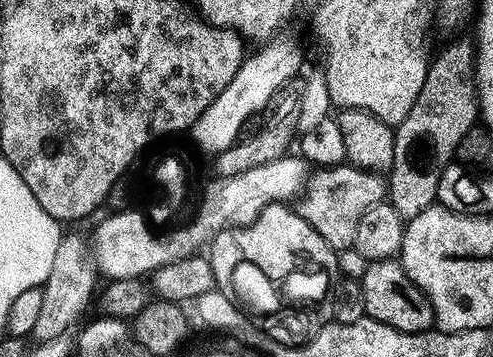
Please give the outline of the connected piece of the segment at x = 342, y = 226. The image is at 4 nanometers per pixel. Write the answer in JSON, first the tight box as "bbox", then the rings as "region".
{"bbox":[295,165,387,253],"region":[[[352,165],[322,167],[306,178],[305,189],[296,200],[295,210],[319,233],[319,237],[323,237],[323,241],[327,241],[331,250],[344,253],[353,246],[359,217],[363,217],[371,205],[384,203],[386,199],[387,183],[378,172],[361,171]]]}

